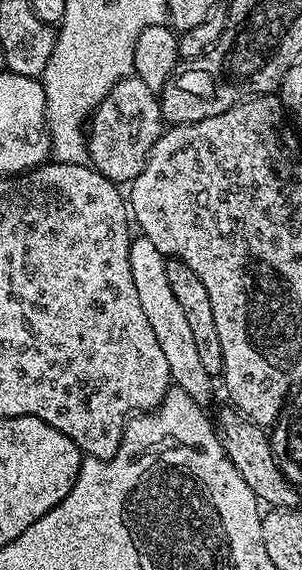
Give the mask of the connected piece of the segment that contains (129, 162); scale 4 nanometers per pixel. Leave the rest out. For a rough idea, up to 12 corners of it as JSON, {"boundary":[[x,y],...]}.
{"boundary":[[120,80],[92,112],[88,163],[131,184],[162,133],[157,92]]}

